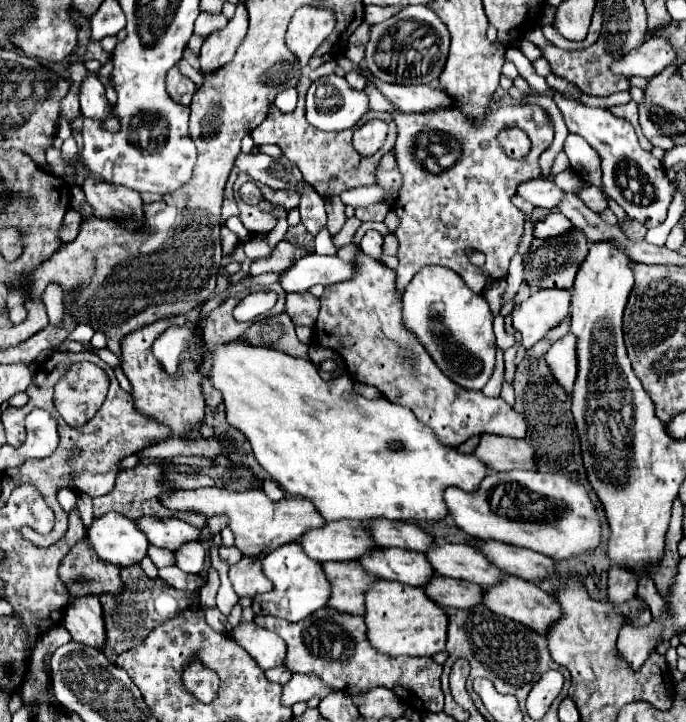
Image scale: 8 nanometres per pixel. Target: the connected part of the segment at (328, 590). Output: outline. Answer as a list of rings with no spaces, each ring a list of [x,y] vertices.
[[[300,540],[288,542],[280,546],[276,552],[262,558],[262,568],[264,574],[274,582],[274,590],[254,598],[252,608],[258,616],[276,616],[276,618],[284,618],[286,622],[300,622],[306,616],[314,614],[316,610],[324,608],[332,594],[332,586],[324,576],[322,564],[318,564],[318,560],[312,560],[304,554]]]

